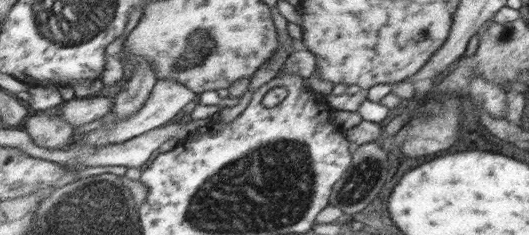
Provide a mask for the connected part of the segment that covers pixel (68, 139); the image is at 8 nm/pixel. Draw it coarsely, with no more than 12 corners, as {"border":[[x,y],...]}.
{"border":[[36,111],[22,126],[36,146],[64,150],[75,127]]}

